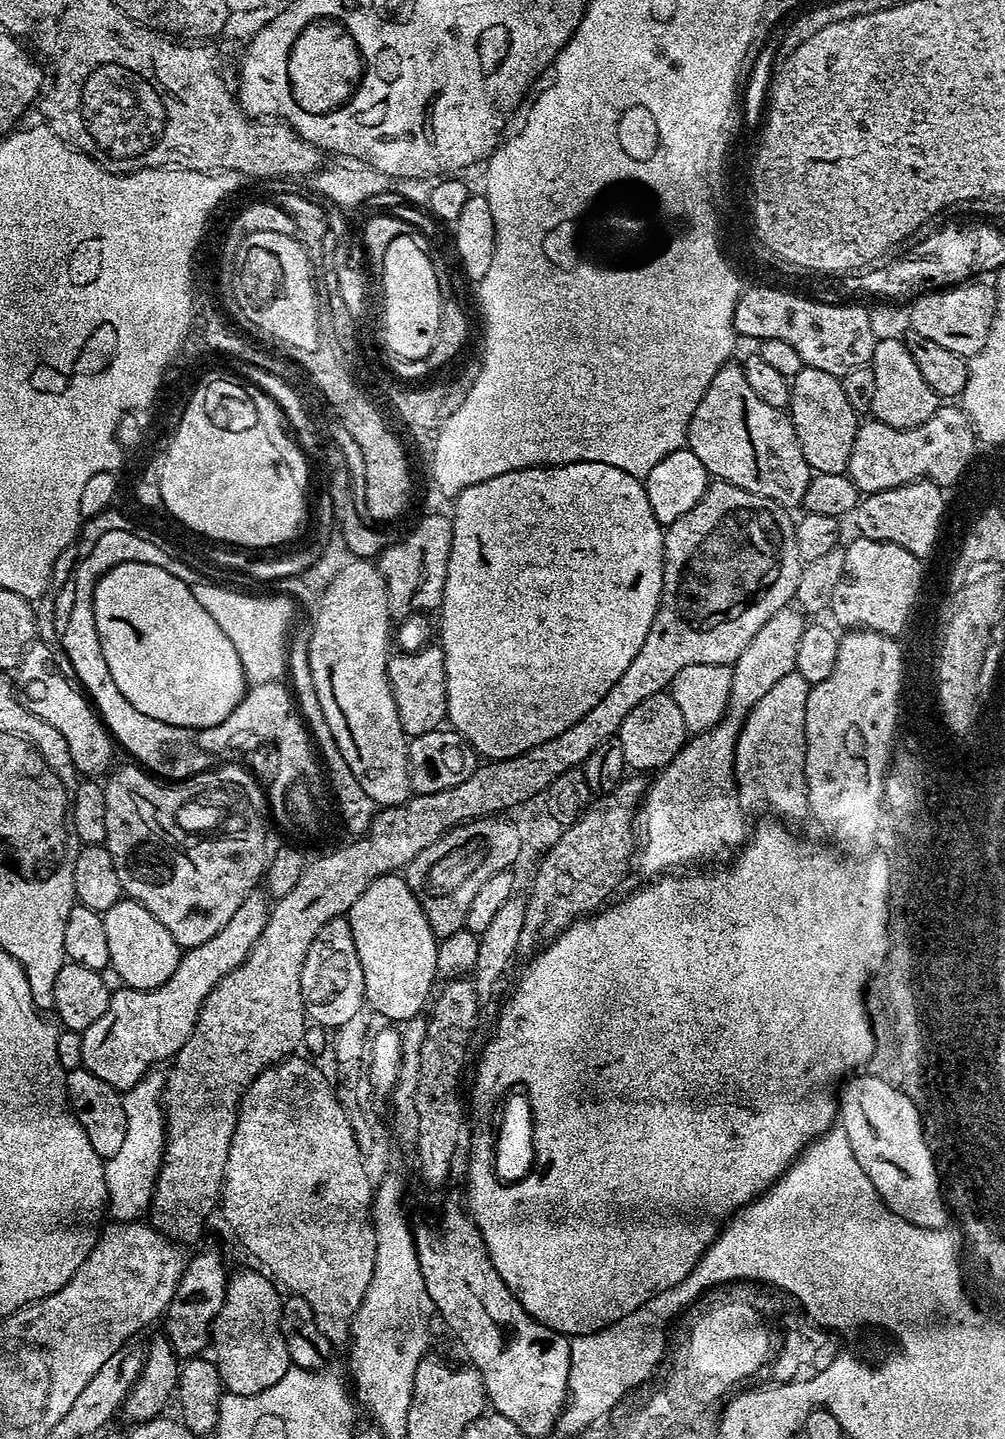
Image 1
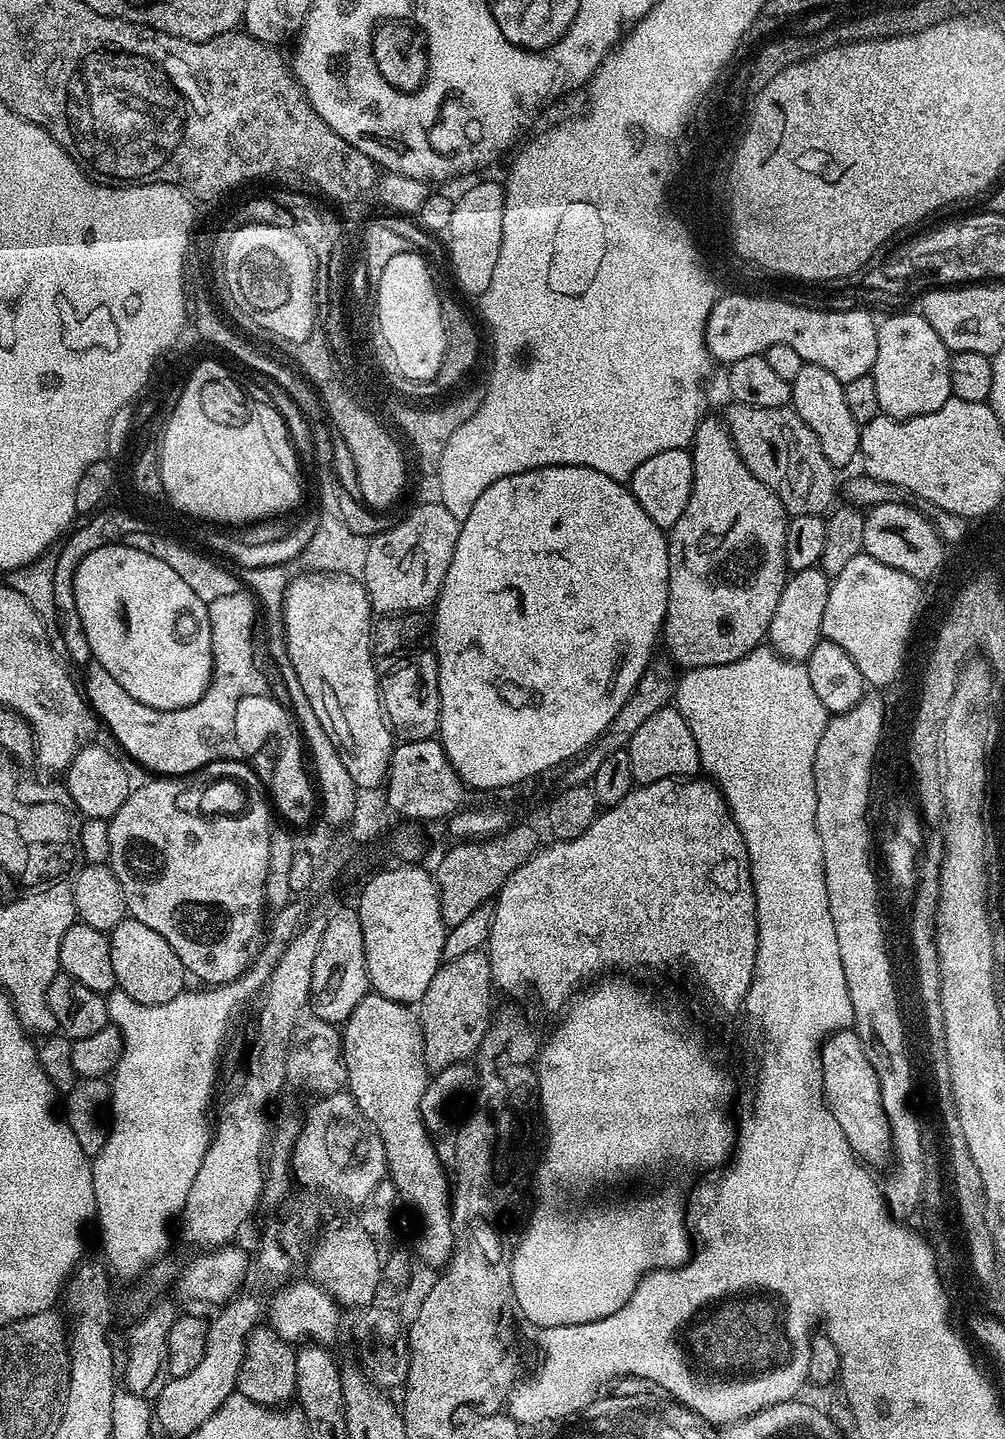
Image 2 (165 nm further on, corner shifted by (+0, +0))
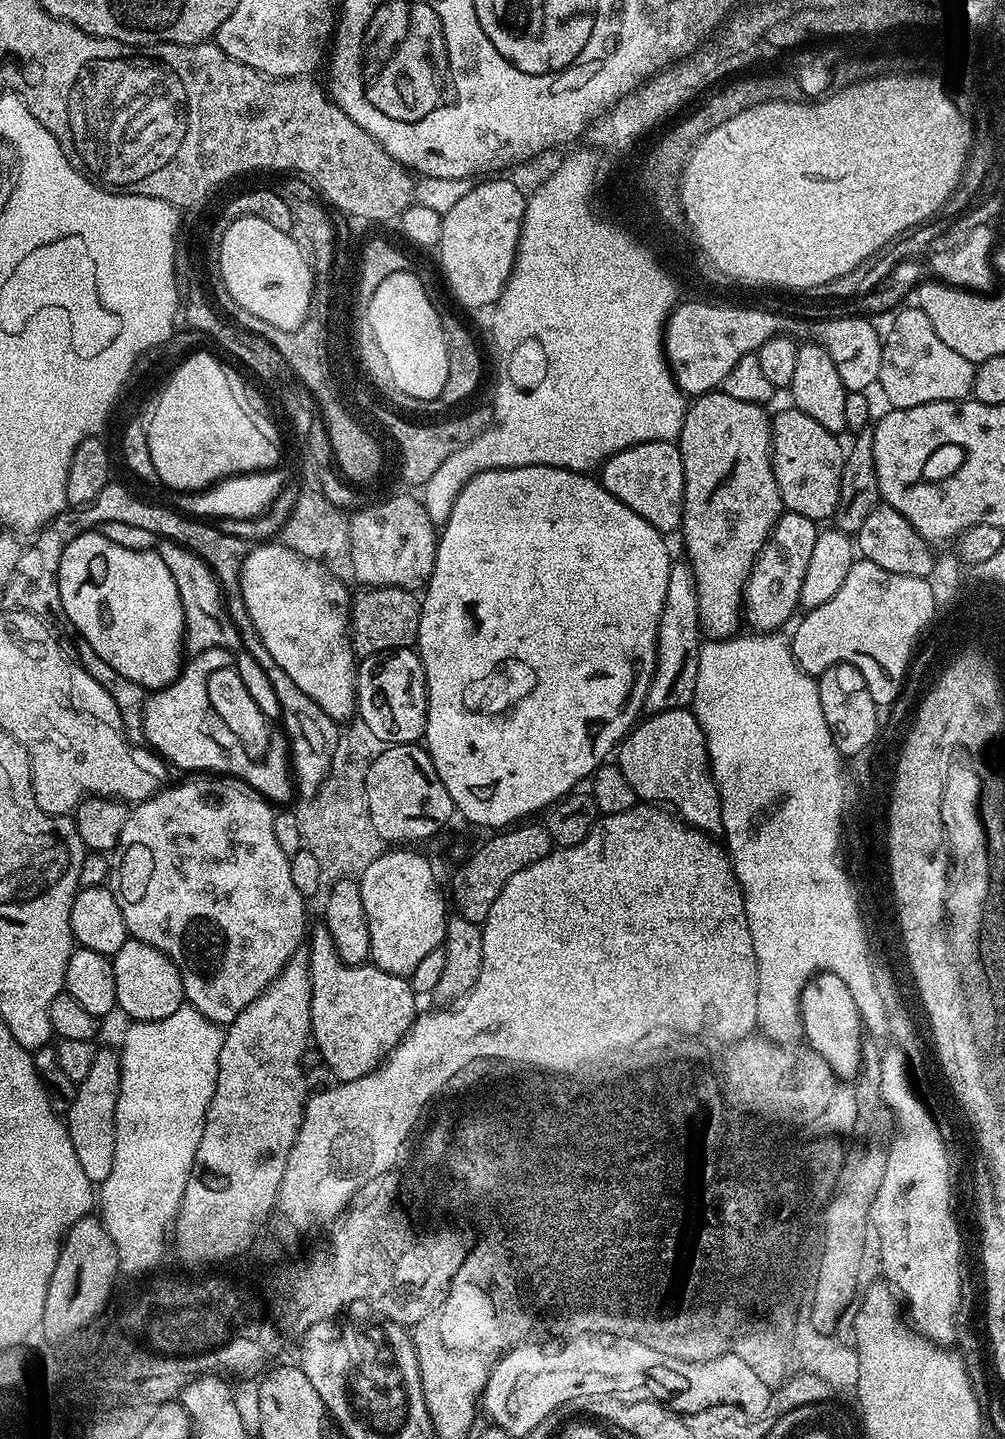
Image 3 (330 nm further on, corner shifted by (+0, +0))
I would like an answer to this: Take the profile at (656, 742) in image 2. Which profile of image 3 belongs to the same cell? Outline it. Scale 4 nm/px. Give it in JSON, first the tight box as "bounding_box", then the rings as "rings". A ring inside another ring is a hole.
{"bounding_box":[618,708,723,838],"rings":[[[675,708],[645,715],[620,741],[618,756],[619,752],[620,769],[622,774],[626,774],[626,782],[634,786],[637,798],[670,806],[684,823],[700,832],[707,832],[713,838],[723,833],[720,795],[708,761],[706,738],[691,710]]]}

